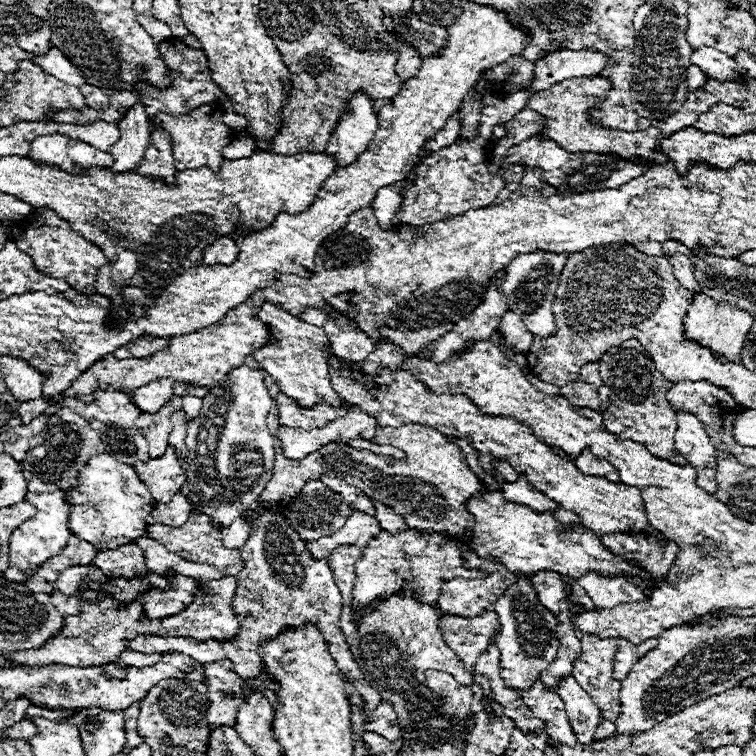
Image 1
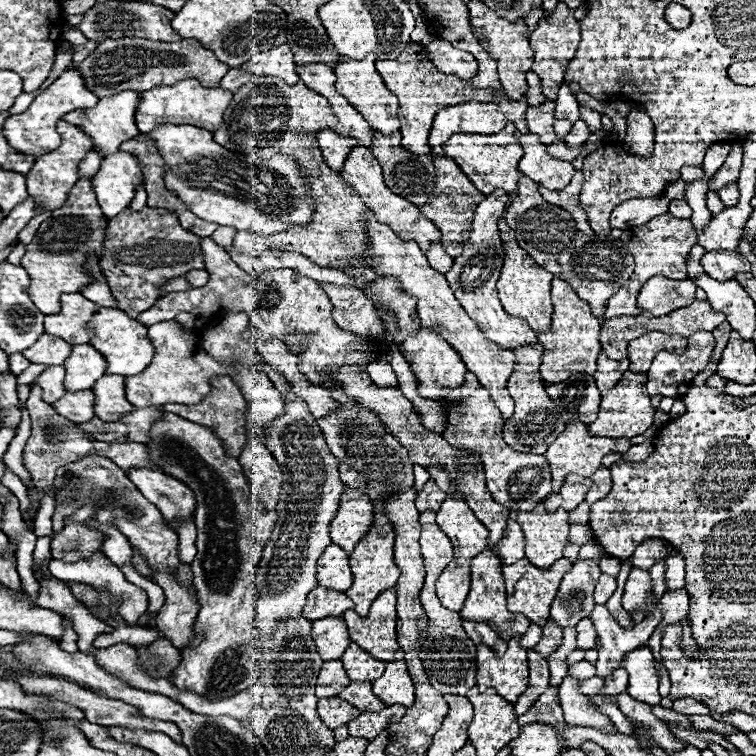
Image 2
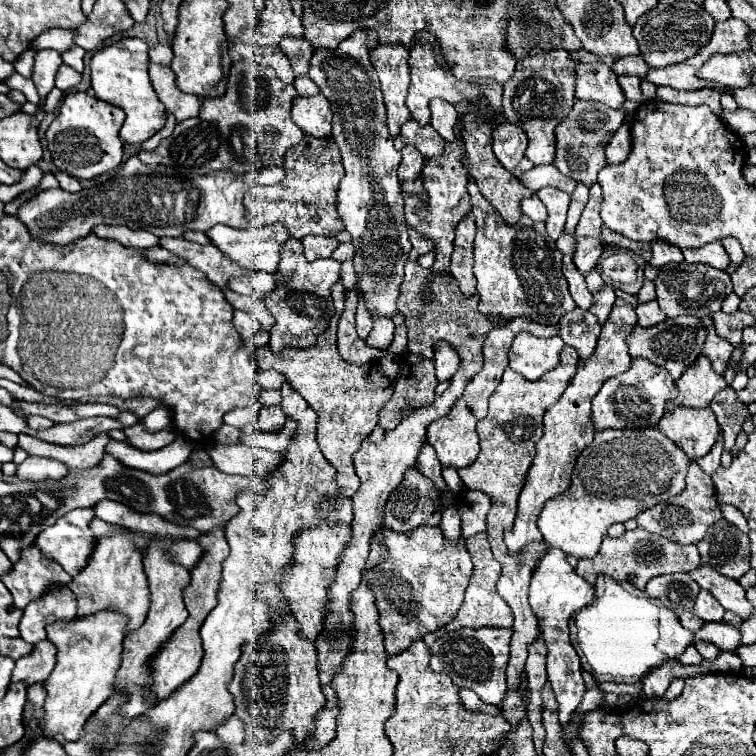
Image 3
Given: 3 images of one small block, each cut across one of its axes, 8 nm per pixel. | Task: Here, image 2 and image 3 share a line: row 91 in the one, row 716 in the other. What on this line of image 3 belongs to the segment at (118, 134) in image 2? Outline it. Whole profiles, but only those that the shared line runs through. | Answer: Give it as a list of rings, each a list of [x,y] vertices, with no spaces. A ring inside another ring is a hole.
[[[154,536],[154,548],[150,548],[150,552],[146,552],[146,556],[144,556],[144,570],[146,570],[148,582],[150,582],[150,602],[152,604],[150,604],[146,622],[138,630],[128,632],[124,636],[122,664],[118,668],[116,682],[114,682],[116,690],[126,690],[128,692],[128,704],[120,710],[120,714],[124,718],[134,718],[134,716],[138,716],[138,714],[142,714],[150,708],[150,706],[146,706],[148,702],[138,694],[138,688],[150,682],[146,662],[158,650],[158,646],[162,646],[166,642],[166,638],[188,616],[188,610],[186,610],[184,600],[182,600],[182,590],[190,584],[190,572],[186,572],[186,568],[178,568],[178,564],[174,564],[174,560],[170,560],[170,556],[166,556],[166,552],[162,552],[162,548],[158,548],[158,540],[162,540],[162,538]]]

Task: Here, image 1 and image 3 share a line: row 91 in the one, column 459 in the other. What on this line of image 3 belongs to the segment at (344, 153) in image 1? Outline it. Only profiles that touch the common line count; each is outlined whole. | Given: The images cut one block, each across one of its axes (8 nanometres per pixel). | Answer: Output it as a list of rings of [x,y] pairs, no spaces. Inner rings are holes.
[[[440,340],[434,344],[434,366],[436,366],[438,382],[450,380],[450,376],[454,376],[454,372],[458,370],[458,362],[460,358],[448,342]]]

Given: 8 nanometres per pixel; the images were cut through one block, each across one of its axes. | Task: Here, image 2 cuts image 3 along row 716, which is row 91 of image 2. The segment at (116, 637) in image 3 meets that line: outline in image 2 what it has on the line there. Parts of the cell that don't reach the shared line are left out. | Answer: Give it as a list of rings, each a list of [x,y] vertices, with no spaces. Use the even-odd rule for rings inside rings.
[[[66,70],[54,84],[50,84],[42,94],[34,98],[34,102],[28,106],[26,112],[10,116],[4,122],[4,136],[8,144],[22,154],[30,154],[34,158],[52,152],[56,146],[60,146],[60,134],[56,132],[56,124],[62,120],[64,114],[78,110],[78,108],[94,108],[98,98],[86,90],[84,78],[76,70]]]

